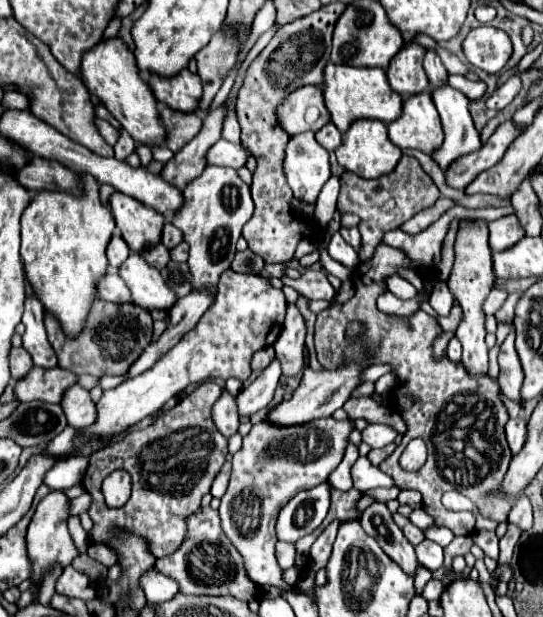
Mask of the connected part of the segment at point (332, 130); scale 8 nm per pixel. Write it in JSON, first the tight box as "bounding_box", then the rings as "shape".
{"bounding_box":[315,123,343,153],"shape":[[[327,123],[323,129],[319,129],[317,133],[315,133],[315,137],[317,137],[317,141],[331,153],[331,151],[335,151],[341,143],[343,143],[343,135],[339,133],[339,129],[333,125],[333,123]]]}

